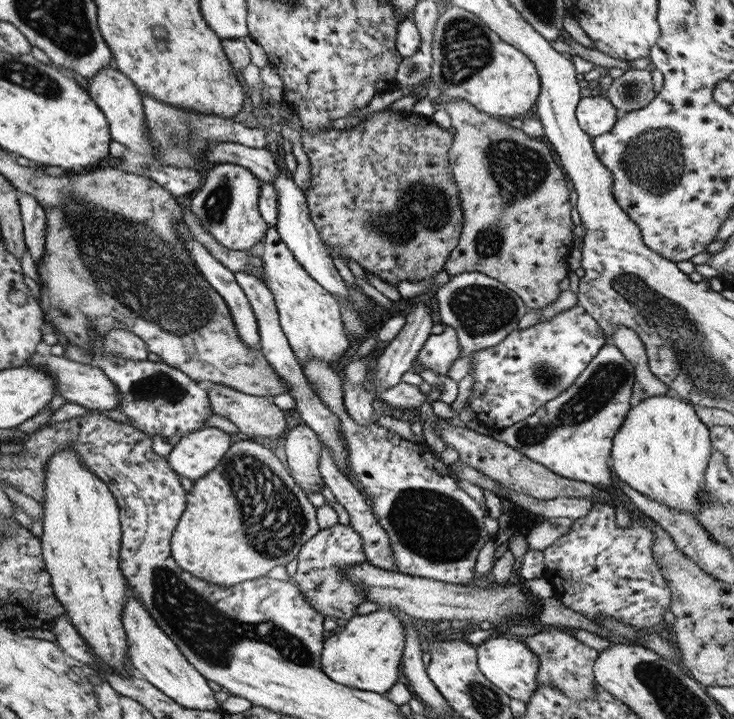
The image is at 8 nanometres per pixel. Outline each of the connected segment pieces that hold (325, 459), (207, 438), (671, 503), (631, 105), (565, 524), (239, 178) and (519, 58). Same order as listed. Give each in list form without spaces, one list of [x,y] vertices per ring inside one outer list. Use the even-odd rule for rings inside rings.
[[[322,444],[318,459],[319,475],[321,475],[325,487],[333,493],[336,502],[341,504],[345,512],[347,512],[350,520],[348,525],[361,537],[361,542],[363,542],[363,553],[365,553],[367,561],[373,566],[395,571],[393,555],[391,555],[391,546],[389,545],[386,532],[378,525],[374,514],[366,505],[362,494],[357,492],[357,489],[344,476],[341,476],[335,467],[335,463],[331,459],[329,448],[325,448],[325,444]]]
[[[203,427],[180,438],[166,461],[175,474],[191,482],[206,476],[229,449],[229,436],[217,428]]]
[[[650,396],[630,406],[627,416],[623,418],[617,434],[613,436],[609,467],[614,476],[633,491],[648,496],[648,499],[665,503],[672,509],[683,511],[694,518],[700,507],[700,499],[705,493],[705,468],[711,458],[711,444],[708,429],[695,416],[693,406],[678,397]]]
[[[647,68],[645,70],[629,69],[623,72],[623,75],[611,81],[603,96],[620,113],[646,107],[655,96],[650,71]]]
[[[551,517],[529,529],[526,535],[529,552],[542,552],[571,528],[572,521],[561,517]]]
[[[223,163],[213,166],[202,182],[198,192],[189,202],[189,210],[206,233],[228,249],[245,250],[261,244],[268,224],[258,212],[260,180],[247,168]]]
[[[449,6],[443,14],[437,17],[432,30],[431,74],[424,82],[434,84],[440,90],[440,99],[461,99],[467,101],[477,110],[492,117],[507,116],[517,118],[527,112],[536,98],[540,89],[540,82],[534,65],[519,49],[513,48],[510,44],[504,43],[490,28],[487,28],[477,16],[457,8]]]

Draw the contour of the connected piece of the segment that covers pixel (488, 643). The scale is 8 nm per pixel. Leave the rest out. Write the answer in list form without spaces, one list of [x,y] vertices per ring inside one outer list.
[[[494,637],[481,642],[476,650],[476,665],[479,672],[509,698],[527,702],[536,688],[535,673],[538,660],[519,638]]]

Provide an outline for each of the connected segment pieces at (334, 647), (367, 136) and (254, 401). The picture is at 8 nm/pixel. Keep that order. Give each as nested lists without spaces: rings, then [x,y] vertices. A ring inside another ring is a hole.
[[[381,609],[364,615],[353,615],[337,632],[323,641],[320,665],[322,671],[335,684],[365,690],[378,694],[385,694],[397,681],[397,674],[401,671],[399,660],[402,659],[405,631],[401,621],[387,609]]]
[[[376,111],[367,114],[357,125],[349,129],[318,128],[313,134],[301,129],[300,143],[303,152],[308,158],[308,165],[311,173],[309,189],[306,196],[306,204],[309,210],[309,216],[317,229],[319,238],[328,242],[331,248],[344,260],[349,259],[355,264],[361,266],[363,271],[377,276],[391,286],[396,286],[401,281],[421,281],[431,279],[437,272],[443,270],[448,254],[457,244],[460,230],[462,229],[462,212],[460,208],[459,191],[455,181],[452,179],[449,170],[447,150],[451,146],[452,134],[441,129],[431,117],[419,116],[412,111]]]
[[[200,384],[206,388],[208,408],[211,408],[211,412],[220,415],[222,418],[227,418],[239,433],[248,435],[249,438],[257,436],[272,438],[272,441],[276,442],[282,435],[283,430],[285,430],[282,411],[272,403],[271,399],[262,396],[251,396],[233,388],[227,388],[222,384]]]

